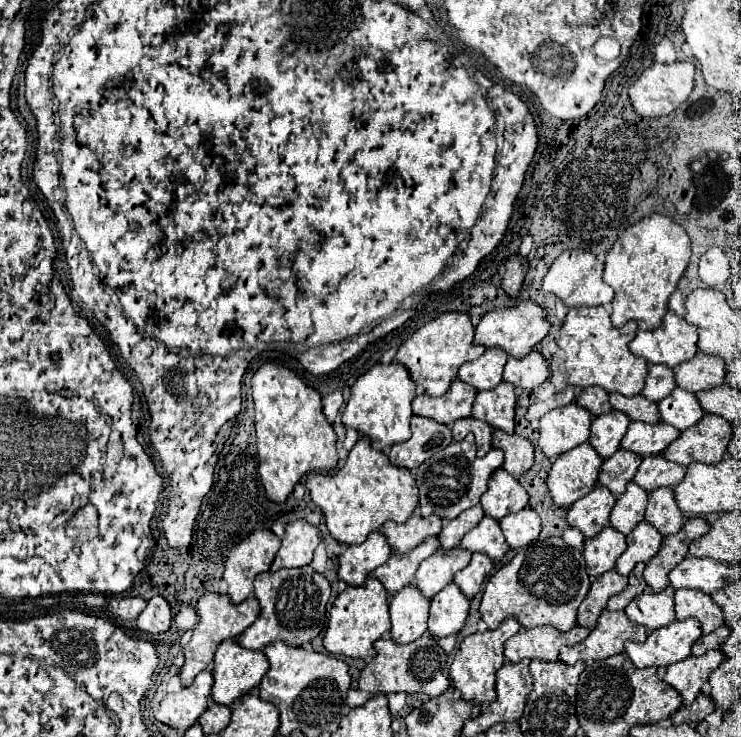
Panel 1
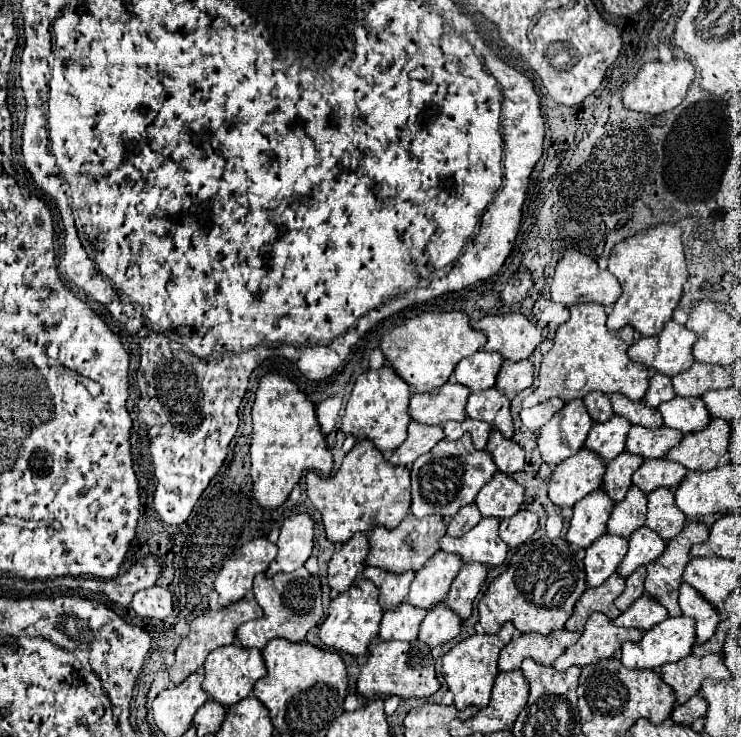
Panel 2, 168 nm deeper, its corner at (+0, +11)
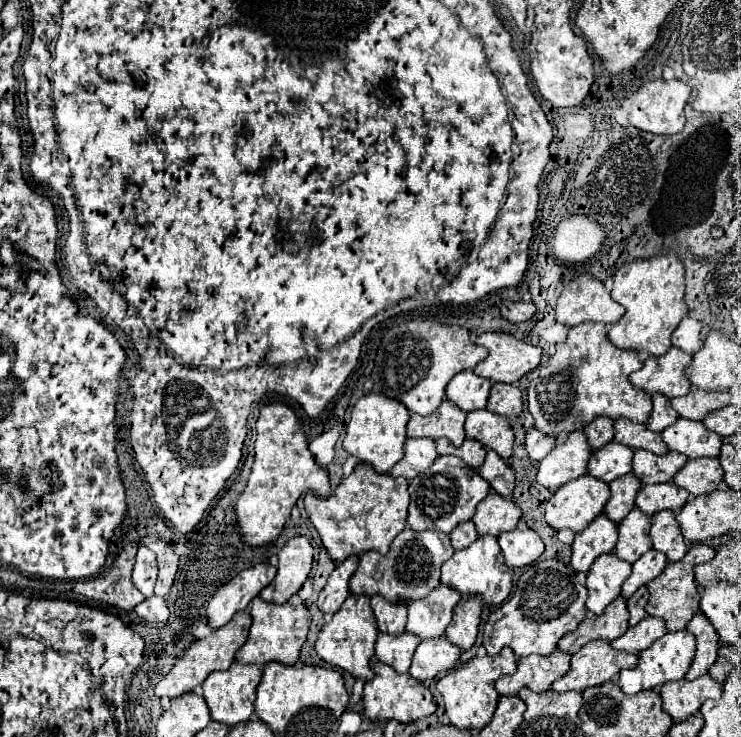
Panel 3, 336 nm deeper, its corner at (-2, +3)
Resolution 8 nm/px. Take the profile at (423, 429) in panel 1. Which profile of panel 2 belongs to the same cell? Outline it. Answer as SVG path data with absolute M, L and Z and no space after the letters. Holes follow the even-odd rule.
M410 421L408 425L408 439L390 455L392 465L404 465L410 467L422 453L428 453L438 441L444 439L442 427L434 425L420 425L416 421Z

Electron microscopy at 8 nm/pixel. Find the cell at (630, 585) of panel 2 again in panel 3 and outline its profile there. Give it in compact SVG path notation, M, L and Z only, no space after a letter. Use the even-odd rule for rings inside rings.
M640 587L630 599L628 599L628 611L630 611L630 625L636 625L640 623L644 617L646 617L646 603L648 603L648 587Z

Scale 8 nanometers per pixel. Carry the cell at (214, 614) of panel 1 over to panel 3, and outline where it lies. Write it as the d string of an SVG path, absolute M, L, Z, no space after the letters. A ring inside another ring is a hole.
M240 611L240 613L236 613L236 617L232 617L232 621L226 623L224 627L214 629L208 637L204 637L204 639L200 639L200 641L194 641L194 643L186 649L186 653L176 661L176 665L172 667L172 671L156 685L156 689L154 689L156 695L158 695L158 697L176 699L176 697L180 697L182 693L194 691L198 685L202 685L204 679L206 679L212 671L228 669L230 663L234 661L236 651L246 643L250 625L252 625L252 615L250 615L248 611Z

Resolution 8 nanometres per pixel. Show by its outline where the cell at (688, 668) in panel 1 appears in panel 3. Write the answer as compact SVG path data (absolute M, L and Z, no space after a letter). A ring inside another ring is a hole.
M708 673L688 681L688 679L678 679L678 681L668 681L662 685L660 695L664 701L664 711L674 719L674 721L684 721L690 715L694 715L700 705L706 699L720 699L724 693L724 685L712 679Z

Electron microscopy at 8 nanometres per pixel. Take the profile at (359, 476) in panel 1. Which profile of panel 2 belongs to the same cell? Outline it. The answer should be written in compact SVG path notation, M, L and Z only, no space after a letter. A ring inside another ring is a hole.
M358 441L344 457L334 477L322 479L314 471L306 475L306 493L312 505L320 511L326 539L346 543L358 531L370 531L378 525L394 529L410 509L410 473L402 465L386 463L384 455L372 441Z

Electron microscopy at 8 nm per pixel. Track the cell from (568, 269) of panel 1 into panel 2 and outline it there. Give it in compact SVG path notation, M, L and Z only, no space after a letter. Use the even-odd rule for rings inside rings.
M568 249L556 267L550 293L554 303L562 303L566 307L580 305L580 303L614 305L614 301L620 297L620 285L618 285L618 279L610 271L602 271L592 257L580 253L578 249Z

